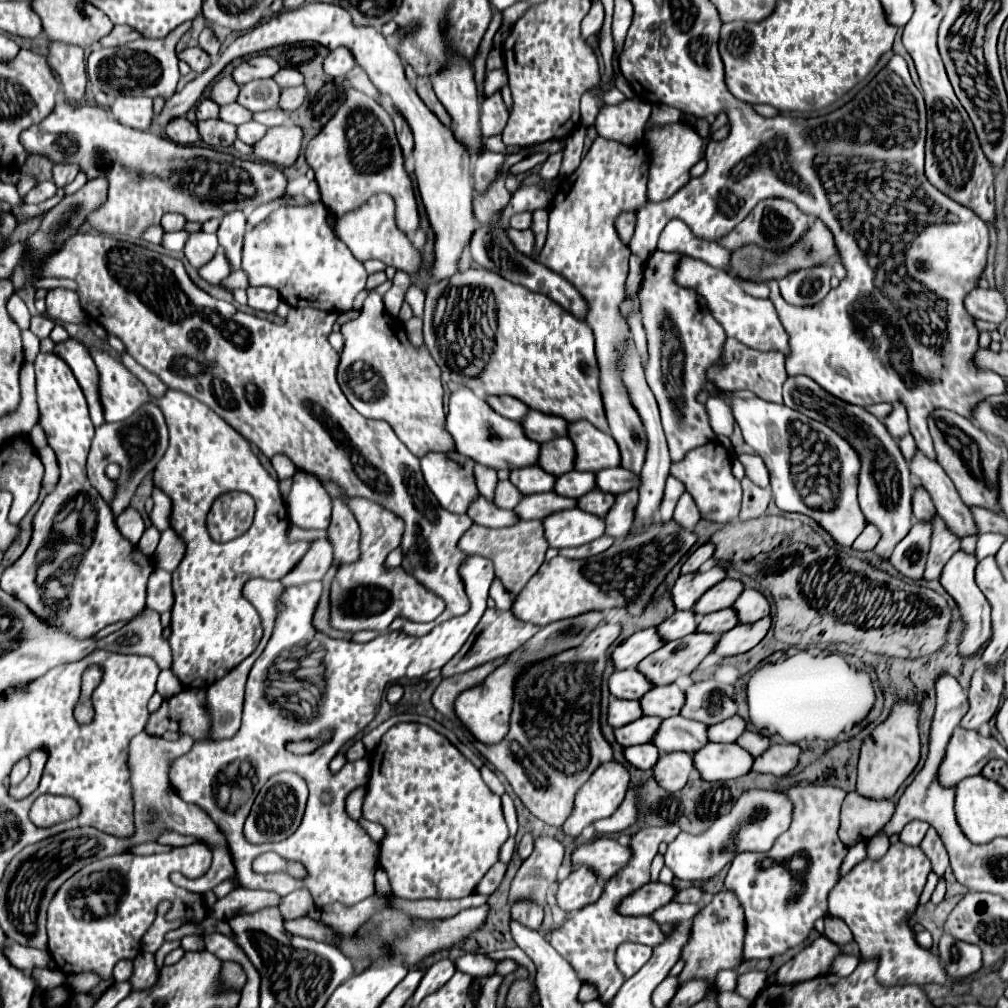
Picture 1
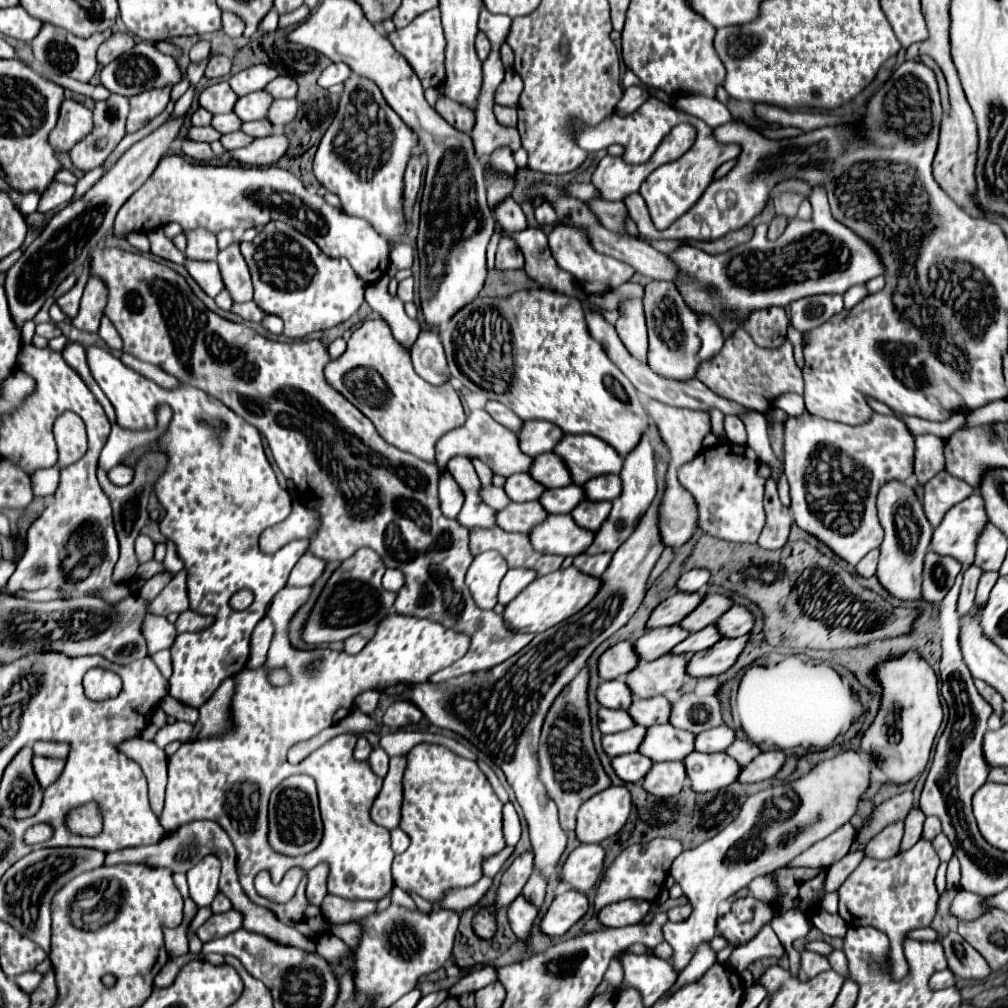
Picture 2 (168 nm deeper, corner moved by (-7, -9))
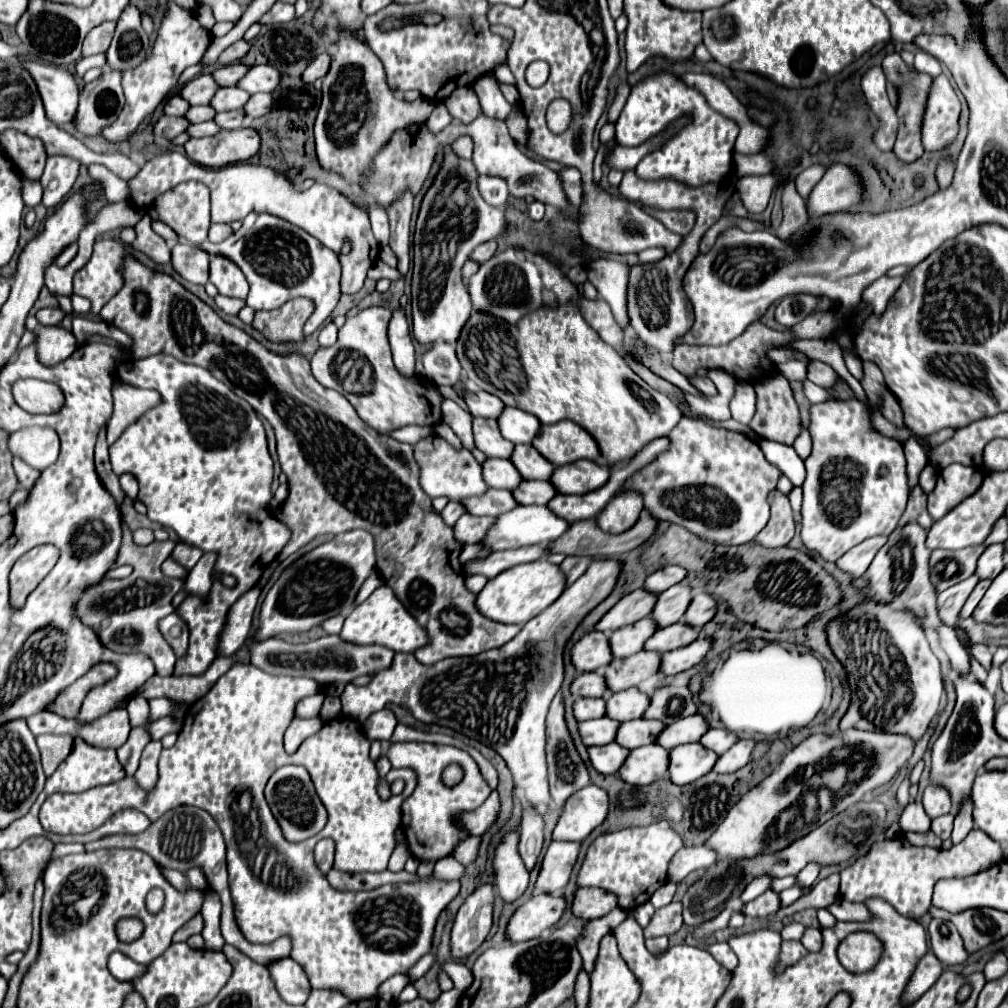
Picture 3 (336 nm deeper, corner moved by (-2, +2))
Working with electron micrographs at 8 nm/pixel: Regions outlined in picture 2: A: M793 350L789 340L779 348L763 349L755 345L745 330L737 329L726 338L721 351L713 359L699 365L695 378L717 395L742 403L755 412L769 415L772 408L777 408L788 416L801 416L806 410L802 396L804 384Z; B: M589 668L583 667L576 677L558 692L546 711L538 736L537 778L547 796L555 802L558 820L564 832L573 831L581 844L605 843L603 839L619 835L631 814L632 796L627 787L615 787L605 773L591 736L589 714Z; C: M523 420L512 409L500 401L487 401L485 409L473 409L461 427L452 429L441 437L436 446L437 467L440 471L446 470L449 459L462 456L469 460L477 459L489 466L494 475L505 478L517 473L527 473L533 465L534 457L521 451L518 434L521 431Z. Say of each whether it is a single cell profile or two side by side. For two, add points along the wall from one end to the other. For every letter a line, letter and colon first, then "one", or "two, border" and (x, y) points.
A: two, border (801, 395), (793, 392), (783, 393), (771, 402), (773, 407)
B: two, border (610, 785), (593, 794), (580, 805), (575, 816), (575, 830)
C: two, border (484, 410), (501, 424), (517, 434)

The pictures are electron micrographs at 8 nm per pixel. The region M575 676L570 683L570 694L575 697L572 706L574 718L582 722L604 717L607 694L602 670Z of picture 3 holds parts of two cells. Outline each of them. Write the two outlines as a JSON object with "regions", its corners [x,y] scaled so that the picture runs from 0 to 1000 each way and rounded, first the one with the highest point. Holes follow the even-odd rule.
{"regions":[[[[597,665],[572,668],[565,678],[565,688],[569,691],[601,691]]],[[[570,691],[567,700],[569,712],[573,716],[597,712],[600,709],[601,691]]]]}

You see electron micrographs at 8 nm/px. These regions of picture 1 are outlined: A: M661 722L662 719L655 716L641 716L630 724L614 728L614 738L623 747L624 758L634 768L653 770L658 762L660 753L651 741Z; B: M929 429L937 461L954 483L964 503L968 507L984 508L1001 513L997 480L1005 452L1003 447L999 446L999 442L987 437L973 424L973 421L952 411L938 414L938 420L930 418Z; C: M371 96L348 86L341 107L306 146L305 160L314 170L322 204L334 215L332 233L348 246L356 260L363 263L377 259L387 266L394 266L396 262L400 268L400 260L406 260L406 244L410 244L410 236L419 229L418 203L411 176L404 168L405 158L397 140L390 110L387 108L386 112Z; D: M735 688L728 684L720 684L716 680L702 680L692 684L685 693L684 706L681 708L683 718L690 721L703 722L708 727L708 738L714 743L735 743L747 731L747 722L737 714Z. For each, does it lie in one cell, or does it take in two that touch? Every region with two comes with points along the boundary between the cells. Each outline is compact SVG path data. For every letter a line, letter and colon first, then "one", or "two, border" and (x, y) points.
A: two, border (650, 742), (628, 745), (623, 748)
B: one
C: two, border (334, 216), (345, 214), (375, 193), (384, 192), (393, 200), (395, 225), (409, 236)
D: two, border (736, 715), (726, 717), (707, 726)

